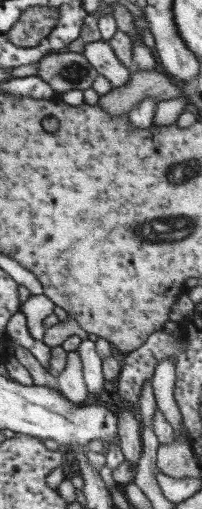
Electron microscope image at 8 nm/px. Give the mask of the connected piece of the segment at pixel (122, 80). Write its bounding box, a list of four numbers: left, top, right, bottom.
[83,40,131,89]

